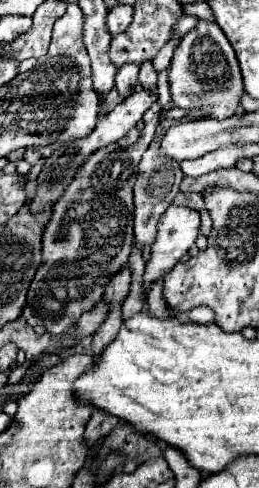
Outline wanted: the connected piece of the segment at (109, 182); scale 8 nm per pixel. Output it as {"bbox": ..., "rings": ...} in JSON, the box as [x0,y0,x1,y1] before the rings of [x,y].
{"bbox":[23,103,161,335],"rings":[[[155,103],[147,113],[145,113],[145,129],[139,141],[131,147],[121,147],[121,145],[107,145],[103,149],[97,149],[83,161],[83,169],[75,173],[75,181],[67,185],[63,191],[63,197],[55,203],[55,213],[51,217],[51,223],[45,229],[43,235],[43,263],[37,269],[37,275],[29,287],[27,293],[27,305],[23,309],[23,317],[31,327],[41,325],[47,333],[51,335],[63,335],[69,327],[75,325],[75,321],[81,317],[83,309],[91,309],[95,303],[101,301],[103,297],[103,287],[107,281],[129,261],[131,245],[133,245],[133,183],[135,183],[135,173],[139,171],[139,161],[141,155],[145,153],[147,145],[151,143],[157,123],[159,123],[159,113],[161,105]]]}

